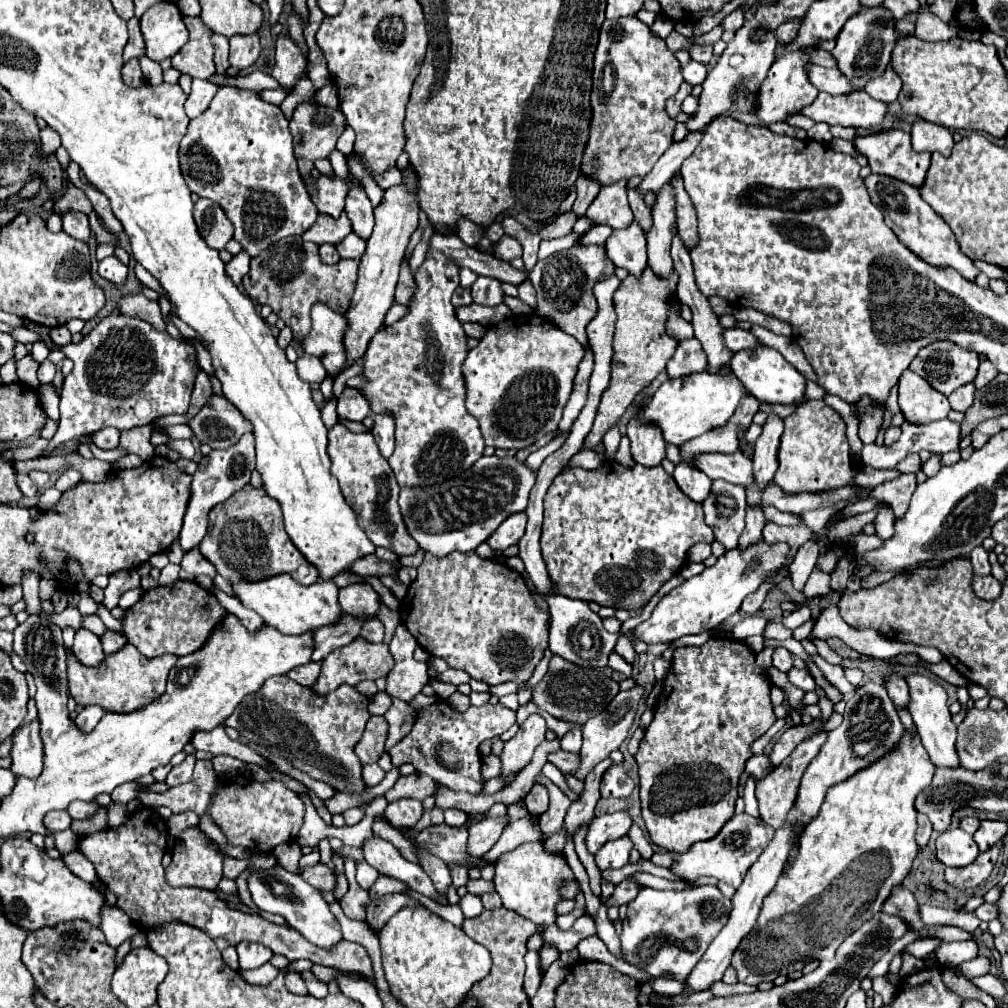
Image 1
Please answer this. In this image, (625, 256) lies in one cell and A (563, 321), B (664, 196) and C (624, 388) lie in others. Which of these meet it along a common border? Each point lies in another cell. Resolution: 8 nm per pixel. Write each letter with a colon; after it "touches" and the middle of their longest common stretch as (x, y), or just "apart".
A: touches (609, 257)
B: touches (646, 247)
C: touches (641, 274)

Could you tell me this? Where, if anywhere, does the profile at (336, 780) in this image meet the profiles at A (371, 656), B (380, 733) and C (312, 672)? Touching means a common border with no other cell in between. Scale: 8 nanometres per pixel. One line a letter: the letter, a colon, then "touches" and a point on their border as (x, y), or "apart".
A: touches (330, 691)
B: touches (358, 741)
C: touches (297, 682)

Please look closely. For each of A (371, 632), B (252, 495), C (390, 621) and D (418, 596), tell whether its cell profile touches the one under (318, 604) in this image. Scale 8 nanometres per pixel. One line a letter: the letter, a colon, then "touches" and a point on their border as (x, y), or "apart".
A: apart
B: touches (275, 576)
C: apart
D: apart

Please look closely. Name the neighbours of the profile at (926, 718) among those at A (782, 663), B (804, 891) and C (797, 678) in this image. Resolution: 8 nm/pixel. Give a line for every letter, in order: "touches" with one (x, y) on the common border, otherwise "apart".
A: apart
B: touches (925, 749)
C: apart

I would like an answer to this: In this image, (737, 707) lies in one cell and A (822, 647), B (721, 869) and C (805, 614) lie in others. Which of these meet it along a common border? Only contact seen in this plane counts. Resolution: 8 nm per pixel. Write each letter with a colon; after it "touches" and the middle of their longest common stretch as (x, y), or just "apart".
A: apart
B: touches (706, 839)
C: apart

